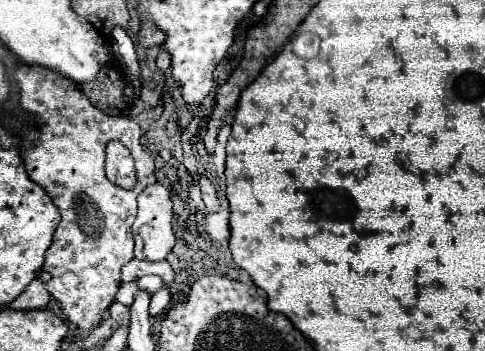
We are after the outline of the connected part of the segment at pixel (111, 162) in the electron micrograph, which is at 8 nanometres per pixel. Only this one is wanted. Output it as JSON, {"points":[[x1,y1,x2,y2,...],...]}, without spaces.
{"points":[[111,141,105,149,105,175,115,181,117,179,117,165,121,165,121,149,125,149,119,141]]}

